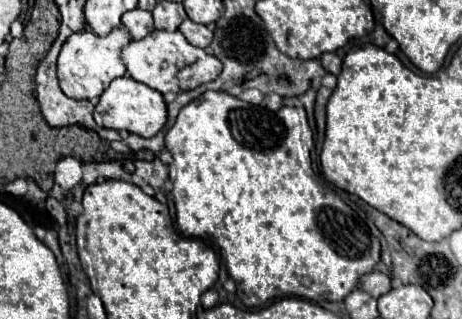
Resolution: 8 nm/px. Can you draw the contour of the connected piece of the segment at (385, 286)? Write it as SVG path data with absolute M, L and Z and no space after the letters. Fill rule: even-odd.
M369 272L359 280L359 288L371 294L373 298L379 298L391 290L391 278L383 272Z

